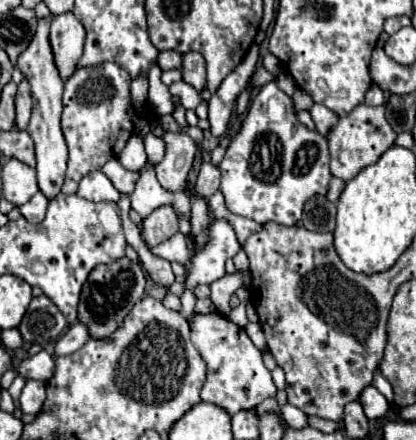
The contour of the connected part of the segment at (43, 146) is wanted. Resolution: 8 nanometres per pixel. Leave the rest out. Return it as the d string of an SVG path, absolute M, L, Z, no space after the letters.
M41 19L37 33L33 37L33 41L29 43L29 47L19 55L17 59L17 67L19 71L25 75L25 79L31 85L31 93L33 93L33 113L31 113L31 121L29 121L29 135L35 141L35 153L37 153L37 181L39 181L39 189L41 193L45 193L45 197L53 199L61 193L61 185L65 181L65 163L67 163L67 145L61 133L61 95L63 95L63 81L59 79L57 67L53 65L53 53L51 53L51 45L49 45L49 21L51 19Z

